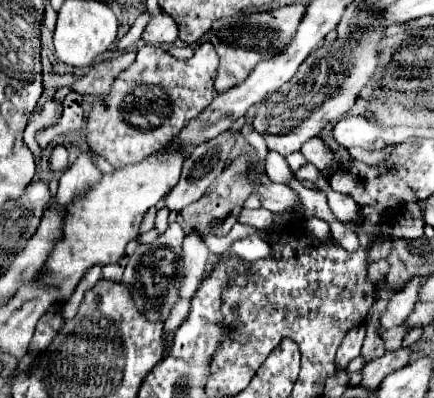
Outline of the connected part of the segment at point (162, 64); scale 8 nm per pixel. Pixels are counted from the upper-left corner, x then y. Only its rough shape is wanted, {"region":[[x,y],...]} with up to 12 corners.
{"region":[[141,46],[89,112],[87,142],[125,168],[213,100],[219,56]]}

